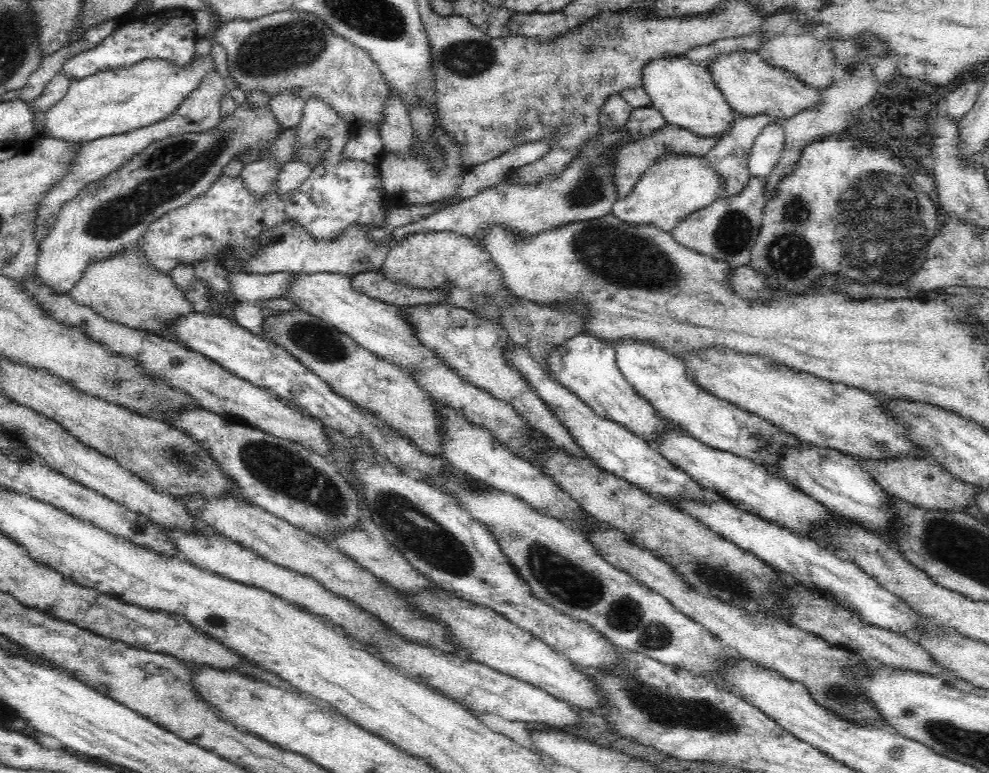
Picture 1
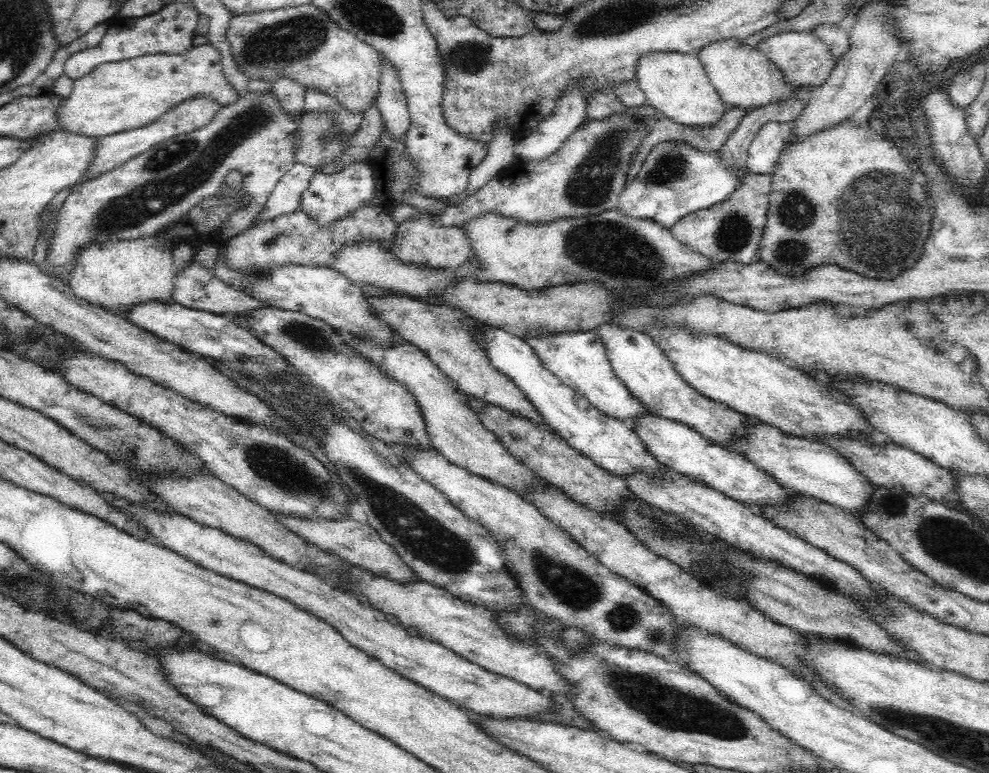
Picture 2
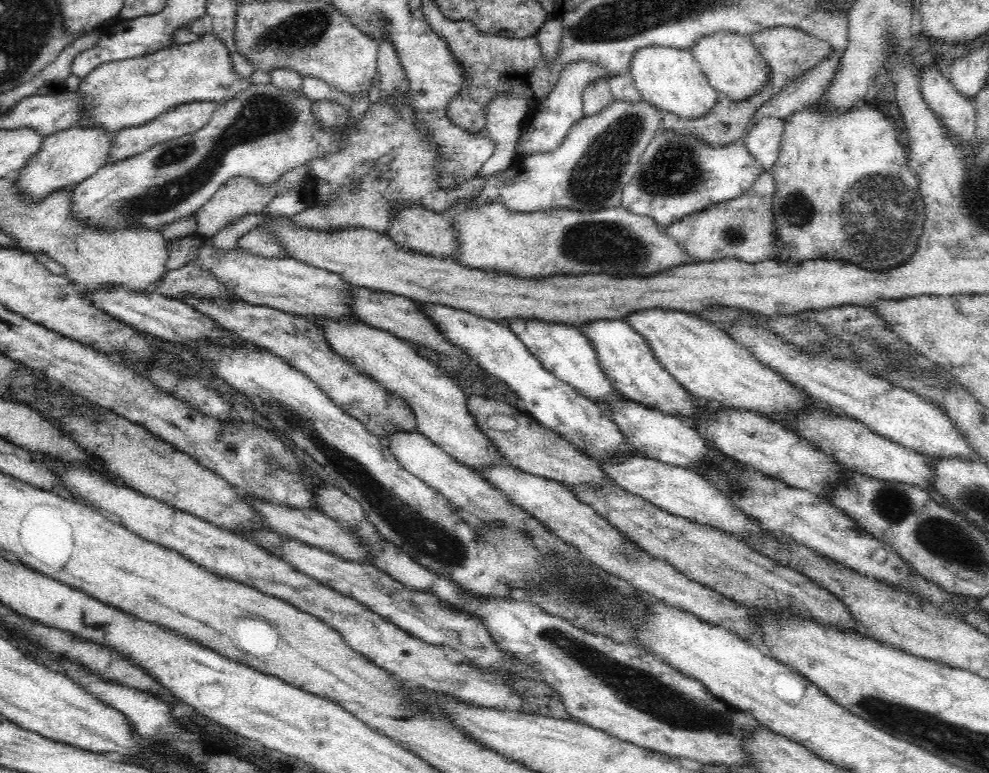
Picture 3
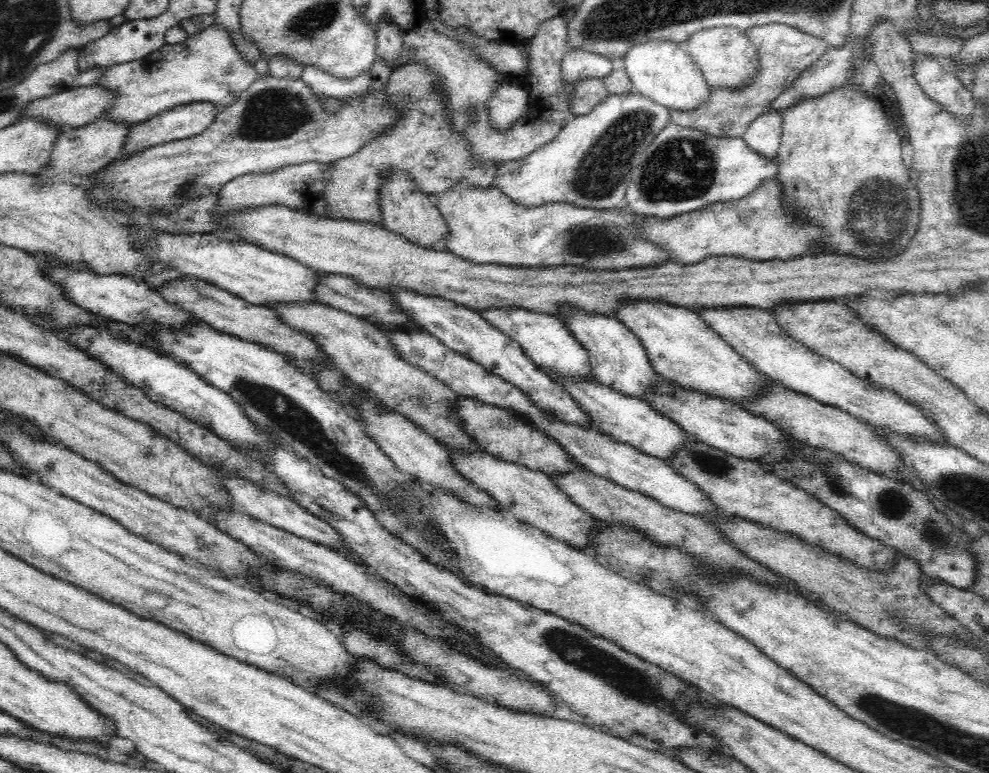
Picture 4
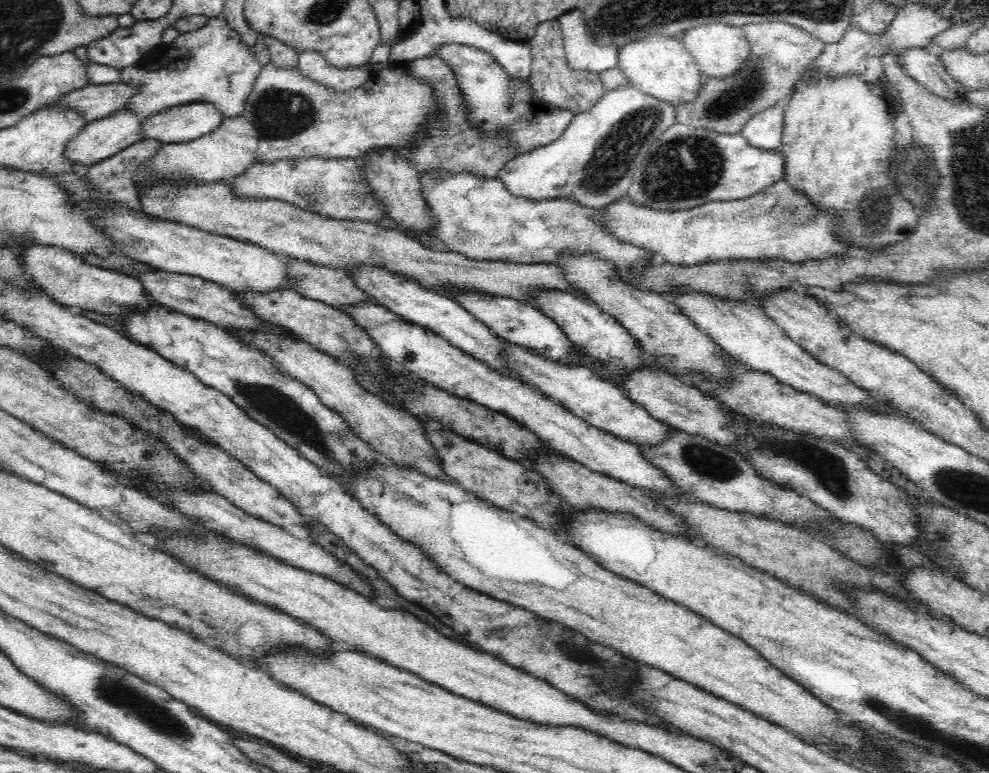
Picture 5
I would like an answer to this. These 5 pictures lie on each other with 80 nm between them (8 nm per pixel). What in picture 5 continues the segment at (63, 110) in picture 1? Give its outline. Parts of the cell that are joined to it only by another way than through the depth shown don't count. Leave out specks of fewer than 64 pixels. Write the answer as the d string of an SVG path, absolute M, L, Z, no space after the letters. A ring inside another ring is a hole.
M222 16L208 18L201 27L191 32L179 34L171 43L161 44L153 52L144 55L136 65L121 71L121 82L137 84L139 93L127 102L126 110L148 119L149 116L159 114L171 106L190 104L192 102L212 103L224 118L238 118L244 114L244 105L248 95L254 88L254 83L262 70L252 47L242 42L241 36L228 24Z

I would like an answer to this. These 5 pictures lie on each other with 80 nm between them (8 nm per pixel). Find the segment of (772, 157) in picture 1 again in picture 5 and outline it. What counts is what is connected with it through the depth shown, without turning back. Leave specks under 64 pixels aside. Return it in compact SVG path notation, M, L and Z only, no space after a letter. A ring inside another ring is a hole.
M787 100L751 116L741 134L750 146L761 150L781 149L783 140L783 114Z

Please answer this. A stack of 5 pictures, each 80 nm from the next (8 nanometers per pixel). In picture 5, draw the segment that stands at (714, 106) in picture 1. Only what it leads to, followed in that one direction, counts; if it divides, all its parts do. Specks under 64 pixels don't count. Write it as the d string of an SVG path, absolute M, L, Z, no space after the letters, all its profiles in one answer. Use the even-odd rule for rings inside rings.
M652 34L620 46L616 66L644 94L674 105L694 100L700 90L702 76L694 57L680 41L667 34Z

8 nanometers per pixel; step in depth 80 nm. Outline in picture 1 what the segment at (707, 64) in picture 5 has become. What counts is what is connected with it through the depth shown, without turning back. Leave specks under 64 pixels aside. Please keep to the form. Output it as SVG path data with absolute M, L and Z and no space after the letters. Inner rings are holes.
M742 50L718 54L710 64L708 72L712 83L722 92L722 96L734 113L743 116L770 115L788 120L805 109L812 109L820 102L818 88L808 87L796 79L792 73L772 66L756 50Z

